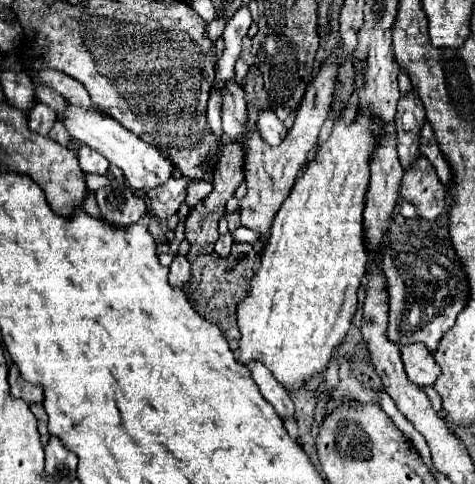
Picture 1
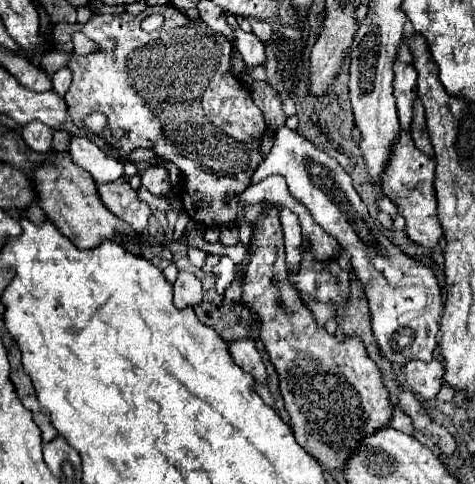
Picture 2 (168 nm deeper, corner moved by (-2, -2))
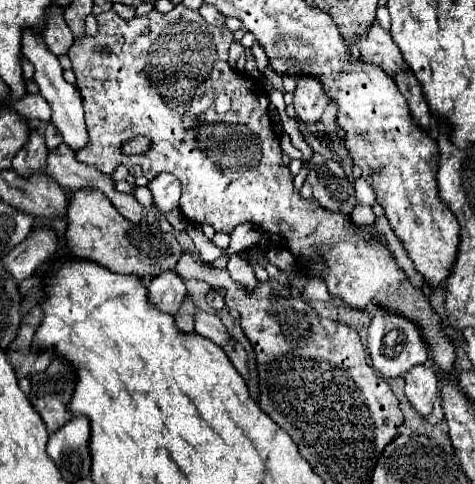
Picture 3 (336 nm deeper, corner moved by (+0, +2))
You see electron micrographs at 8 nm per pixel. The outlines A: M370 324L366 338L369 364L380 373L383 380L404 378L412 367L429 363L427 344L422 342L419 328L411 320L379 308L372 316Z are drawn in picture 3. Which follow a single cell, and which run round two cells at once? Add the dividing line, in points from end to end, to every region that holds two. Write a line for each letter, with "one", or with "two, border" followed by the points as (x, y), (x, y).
A: one

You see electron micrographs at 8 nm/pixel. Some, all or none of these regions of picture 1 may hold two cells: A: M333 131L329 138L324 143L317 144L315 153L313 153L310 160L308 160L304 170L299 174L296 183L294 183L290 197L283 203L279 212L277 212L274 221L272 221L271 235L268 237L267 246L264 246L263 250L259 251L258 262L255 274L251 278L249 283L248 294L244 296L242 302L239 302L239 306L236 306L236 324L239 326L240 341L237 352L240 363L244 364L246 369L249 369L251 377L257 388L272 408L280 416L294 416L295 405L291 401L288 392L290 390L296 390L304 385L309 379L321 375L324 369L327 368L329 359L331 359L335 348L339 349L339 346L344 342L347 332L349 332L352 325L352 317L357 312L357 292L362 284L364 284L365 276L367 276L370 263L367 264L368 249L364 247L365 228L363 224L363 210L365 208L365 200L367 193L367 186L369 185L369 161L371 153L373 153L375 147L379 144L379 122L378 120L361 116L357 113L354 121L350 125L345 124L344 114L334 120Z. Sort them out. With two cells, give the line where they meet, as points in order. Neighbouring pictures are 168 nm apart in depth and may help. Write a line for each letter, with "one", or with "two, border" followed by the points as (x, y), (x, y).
A: two, border (244, 364), (248, 361), (258, 360), (288, 391)

